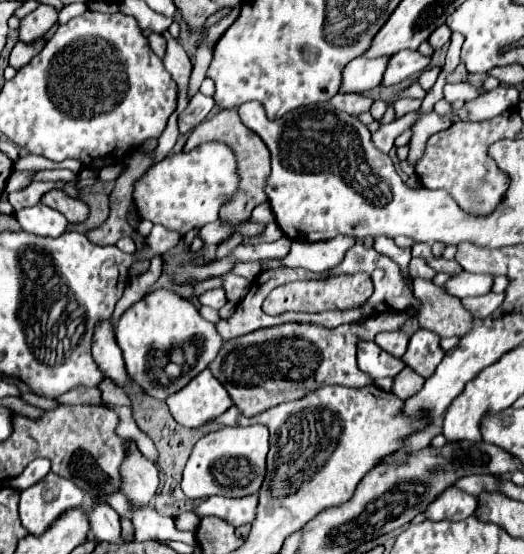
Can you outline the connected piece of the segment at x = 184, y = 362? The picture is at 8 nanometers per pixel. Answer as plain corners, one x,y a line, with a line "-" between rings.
155,289
147,293
141,301
131,305
119,319
115,327
117,345
123,351
125,367
129,377
151,397
165,399
171,391
181,389
187,381
191,381
195,375
199,375
221,351
223,337
217,333
215,323
201,317
199,309
185,297
179,297
175,291
169,289

